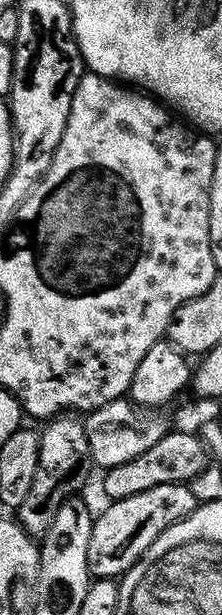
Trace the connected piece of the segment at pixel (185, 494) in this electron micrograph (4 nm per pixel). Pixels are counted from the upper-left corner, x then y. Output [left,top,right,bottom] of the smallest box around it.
[88,483,196,579]

